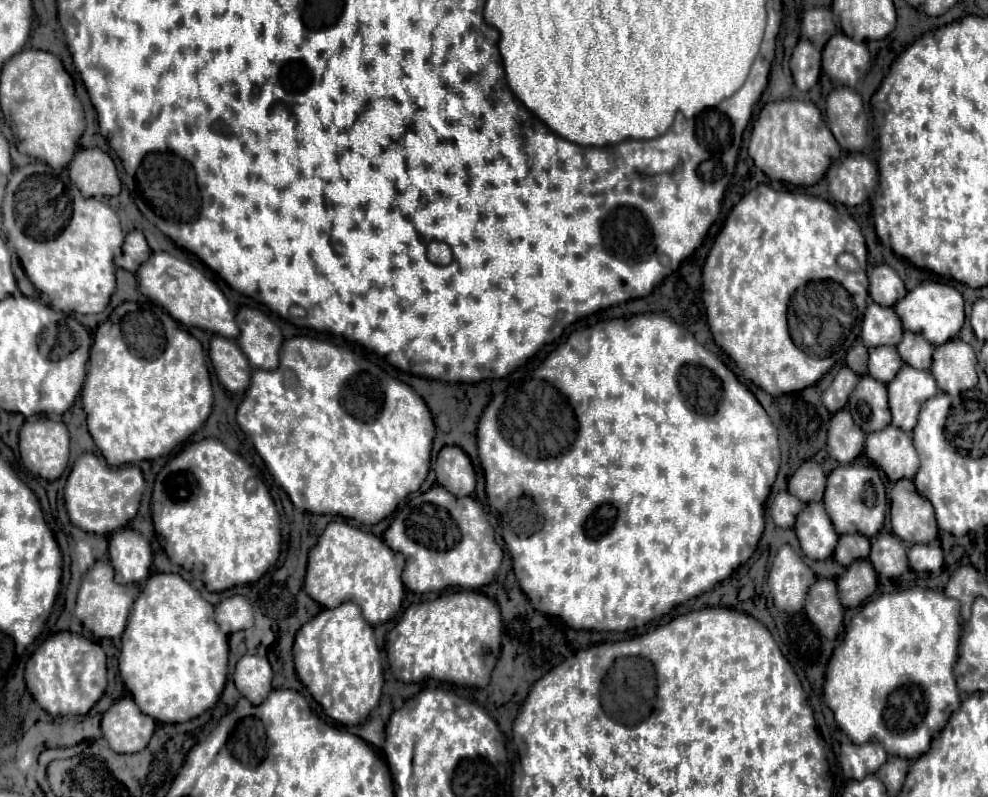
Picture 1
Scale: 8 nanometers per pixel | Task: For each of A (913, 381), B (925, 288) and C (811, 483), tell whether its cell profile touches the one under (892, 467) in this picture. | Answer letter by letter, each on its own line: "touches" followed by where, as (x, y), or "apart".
A: touches (900, 428)
B: apart
C: apart

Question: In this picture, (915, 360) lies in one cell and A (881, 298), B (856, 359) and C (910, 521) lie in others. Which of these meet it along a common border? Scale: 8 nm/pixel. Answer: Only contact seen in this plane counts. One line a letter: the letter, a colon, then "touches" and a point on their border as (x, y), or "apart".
A: apart
B: apart
C: apart

